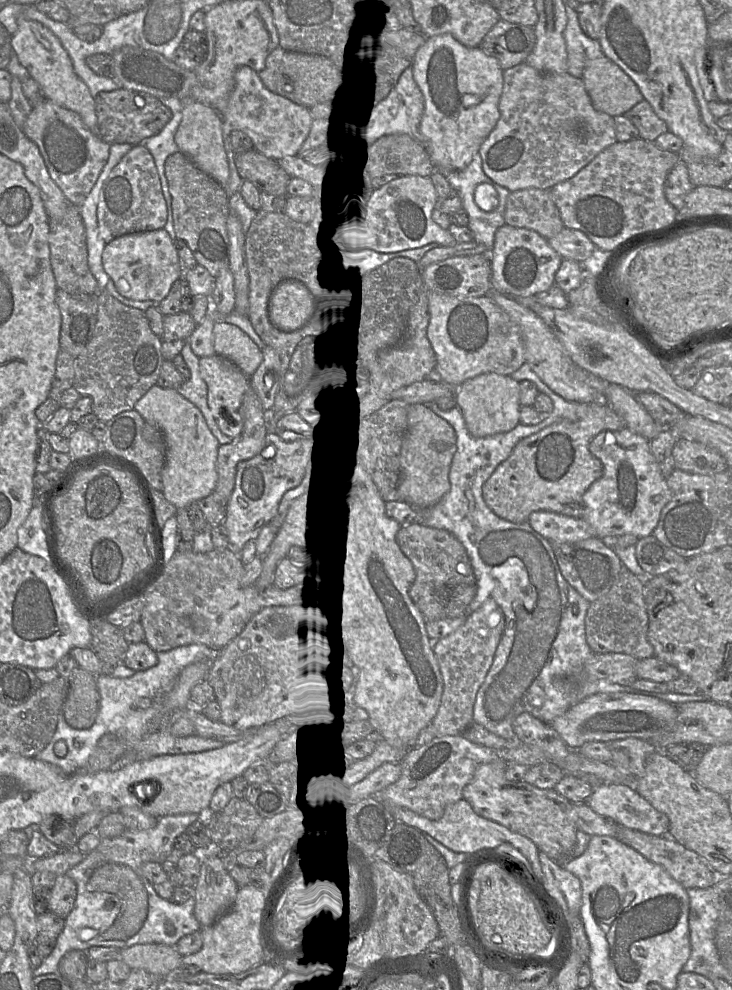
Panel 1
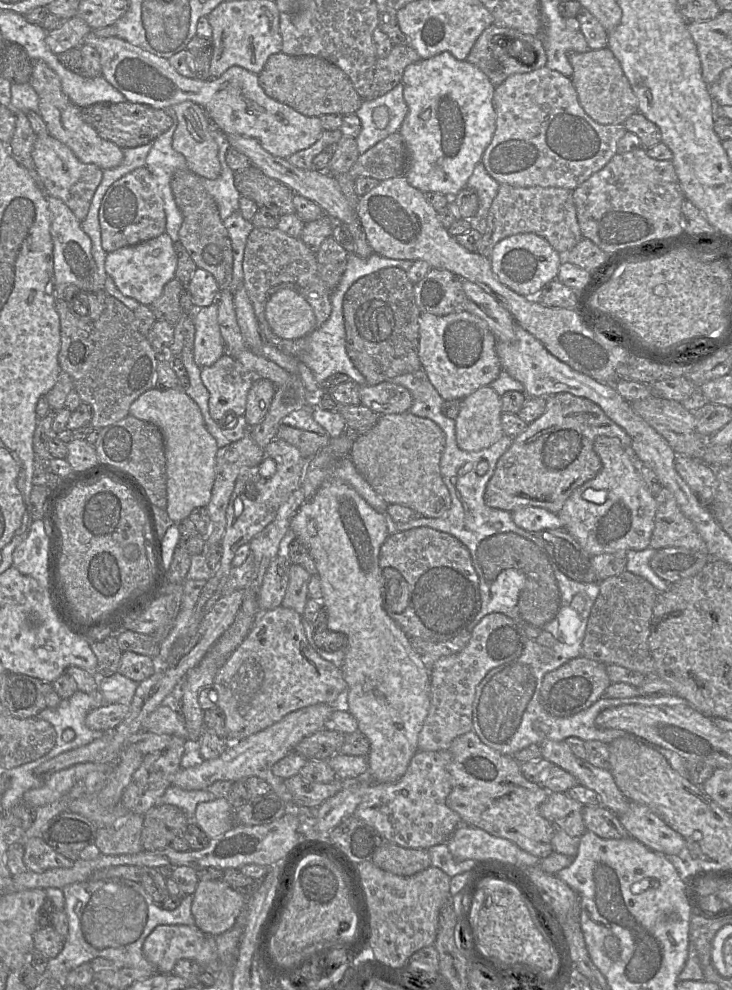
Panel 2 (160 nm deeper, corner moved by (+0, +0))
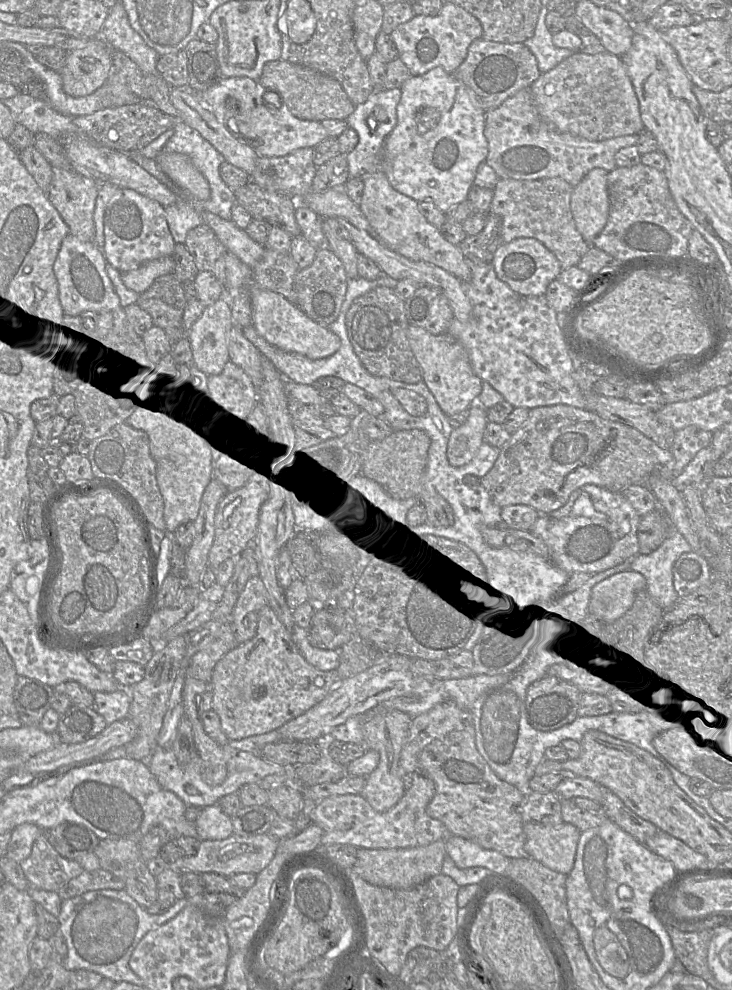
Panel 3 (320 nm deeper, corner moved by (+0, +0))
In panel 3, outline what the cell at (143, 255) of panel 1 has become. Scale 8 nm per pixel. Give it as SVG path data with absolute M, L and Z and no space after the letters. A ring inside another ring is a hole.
M171 255L148 261L137 269L122 273L121 280L128 290L141 295L158 278L171 274L173 270L174 261Z

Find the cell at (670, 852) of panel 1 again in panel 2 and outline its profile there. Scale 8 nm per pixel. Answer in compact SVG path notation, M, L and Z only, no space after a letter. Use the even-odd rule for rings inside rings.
M583 806L582 817L588 831L604 839L624 839L631 837L622 825L619 816L600 806Z

